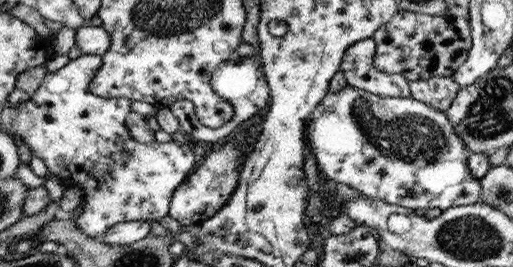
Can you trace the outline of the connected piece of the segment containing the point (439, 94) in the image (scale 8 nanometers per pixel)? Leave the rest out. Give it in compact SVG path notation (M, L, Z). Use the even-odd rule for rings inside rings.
M434 77L426 80L409 82L411 96L418 101L428 102L434 109L446 111L460 91L460 85L451 77Z

